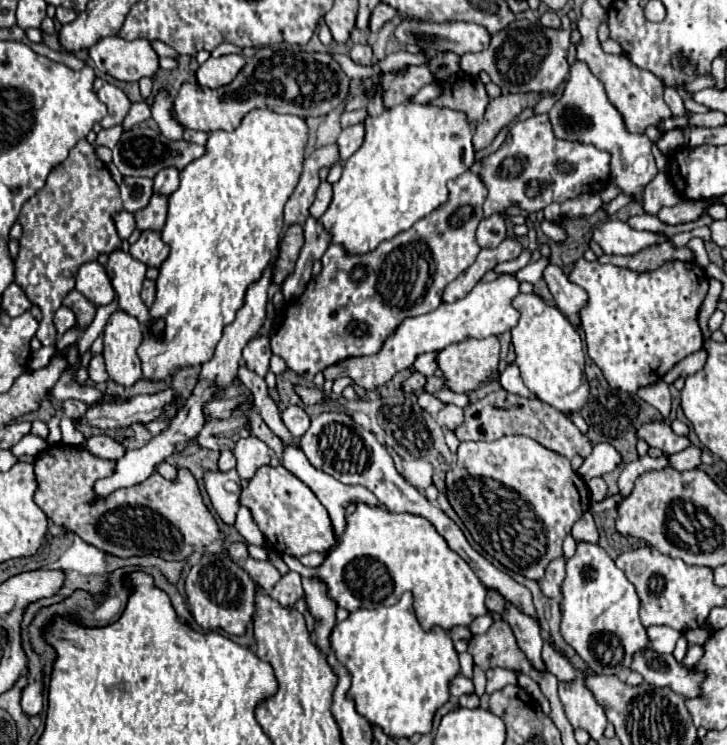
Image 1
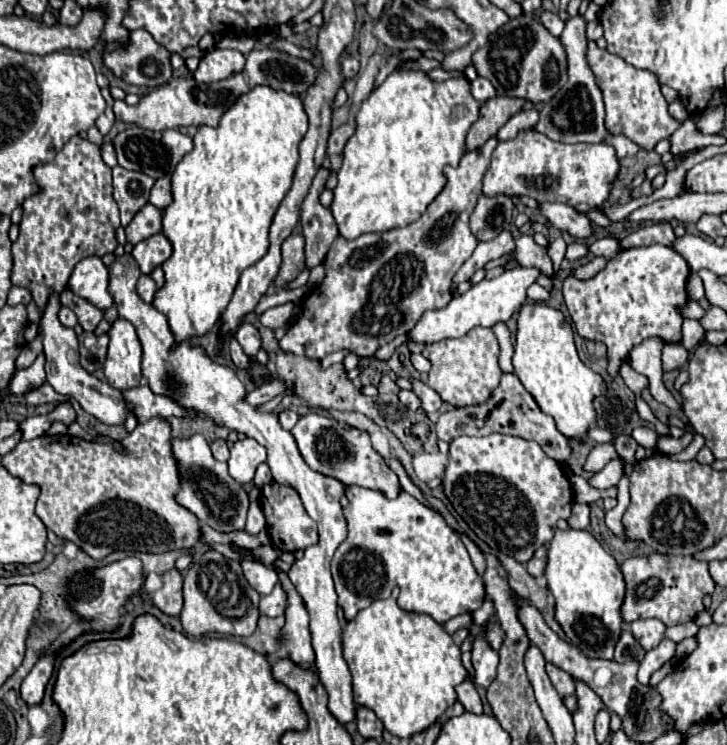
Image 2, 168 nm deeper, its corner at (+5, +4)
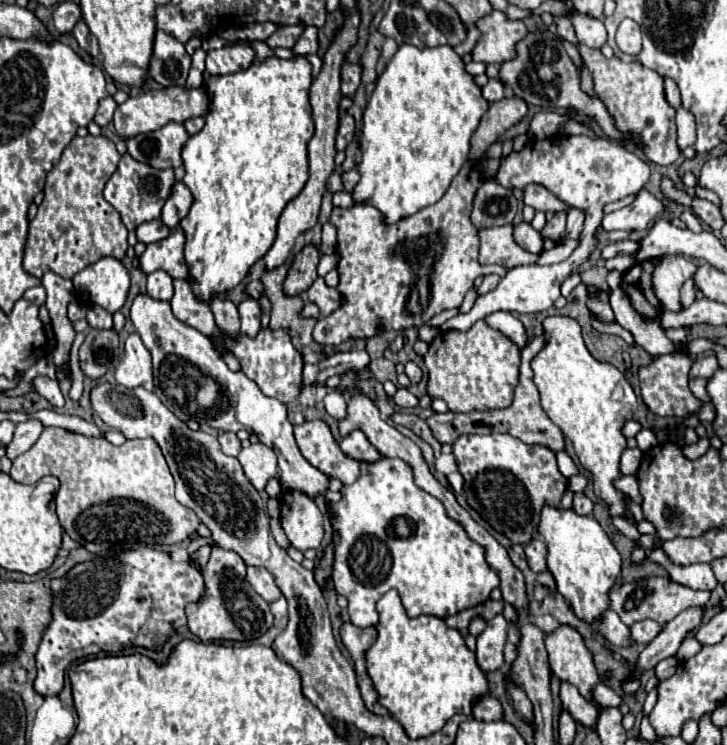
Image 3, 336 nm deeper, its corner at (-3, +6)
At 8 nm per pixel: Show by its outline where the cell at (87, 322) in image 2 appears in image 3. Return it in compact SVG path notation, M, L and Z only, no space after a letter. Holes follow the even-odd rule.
M90 306L86 320L88 320L90 328L104 328L104 330L112 328L112 314L100 306Z

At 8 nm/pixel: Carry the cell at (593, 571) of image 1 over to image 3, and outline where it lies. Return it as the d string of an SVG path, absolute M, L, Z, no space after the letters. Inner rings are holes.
M544 506L540 512L538 534L544 536L548 546L548 570L554 574L558 592L570 602L574 614L586 620L590 626L594 620L610 606L608 592L620 574L620 554L604 528L594 520L594 516L580 516L572 508Z

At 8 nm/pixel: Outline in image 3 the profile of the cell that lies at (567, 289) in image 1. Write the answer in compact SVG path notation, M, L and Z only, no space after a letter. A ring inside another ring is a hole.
M520 222L514 226L514 240L518 246L522 246L524 250L528 250L532 254L542 252L542 236L528 222Z

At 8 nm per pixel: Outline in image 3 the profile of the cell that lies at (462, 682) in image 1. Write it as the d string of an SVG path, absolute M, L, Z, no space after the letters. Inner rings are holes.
M484 696L484 698L474 706L474 718L476 718L476 720L484 720L484 722L502 720L502 718L504 718L502 704L500 704L496 698L492 698L492 696Z

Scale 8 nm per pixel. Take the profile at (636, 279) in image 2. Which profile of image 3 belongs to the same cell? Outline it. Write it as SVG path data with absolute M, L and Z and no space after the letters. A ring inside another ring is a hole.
M658 258L640 262L634 268L630 268L622 280L622 288L630 296L632 306L648 320L660 314L660 302L652 290L652 270L658 262L660 262Z

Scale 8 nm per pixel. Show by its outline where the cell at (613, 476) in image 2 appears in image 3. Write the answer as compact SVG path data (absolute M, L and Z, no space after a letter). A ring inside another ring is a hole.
M626 448L624 454L622 454L622 460L620 460L620 470L622 474L636 474L638 466L640 466L640 460L642 460L642 452L638 448Z

